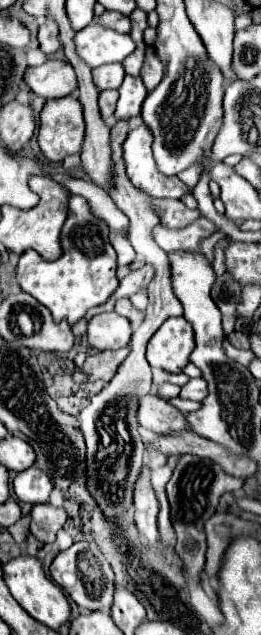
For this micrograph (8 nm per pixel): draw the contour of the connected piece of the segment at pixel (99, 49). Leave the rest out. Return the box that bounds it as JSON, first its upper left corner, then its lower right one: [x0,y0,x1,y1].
[75,23,135,67]

